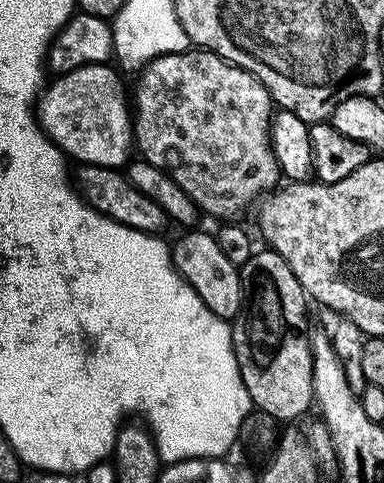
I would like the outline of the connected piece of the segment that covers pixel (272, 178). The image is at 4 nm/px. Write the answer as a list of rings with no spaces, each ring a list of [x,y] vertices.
[[[192,47],[183,53],[166,53],[152,61],[138,74],[135,89],[133,85],[133,145],[138,156],[144,161],[153,163],[153,167],[164,169],[170,177],[193,199],[204,214],[212,213],[219,219],[235,219],[247,204],[258,202],[264,195],[272,192],[280,184],[281,170],[275,153],[271,149],[271,118],[273,102],[266,87],[252,73],[236,65],[230,65],[223,57],[210,53],[207,49]]]

